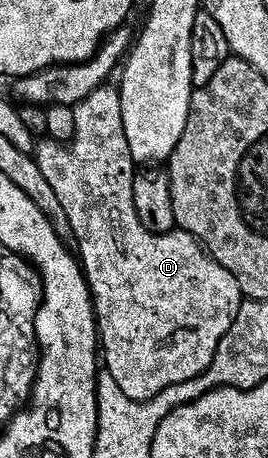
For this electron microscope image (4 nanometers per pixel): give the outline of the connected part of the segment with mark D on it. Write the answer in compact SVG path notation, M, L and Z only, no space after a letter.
M107 84L96 88L96 92L88 93L77 105L74 111L74 135L70 138L68 145L54 141L46 136L35 145L32 153L38 162L40 172L44 172L44 180L48 180L48 185L52 192L56 192L56 197L60 200L60 205L64 207L64 216L68 216L68 224L74 233L73 245L78 245L76 249L77 257L80 259L83 274L86 275L86 282L90 285L90 298L94 301L94 319L98 321L98 341L100 343L100 358L104 363L105 373L110 374L116 380L116 385L120 387L131 400L146 402L150 398L155 398L164 388L178 388L181 382L190 382L197 374L206 374L208 364L212 364L212 356L216 356L216 344L232 328L232 320L236 320L236 312L240 308L244 297L240 284L236 284L236 276L228 272L214 258L210 257L202 248L202 243L198 242L188 232L177 228L166 231L163 234L153 234L136 216L136 210L132 202L132 184L136 173L136 163L132 152L128 152L128 140L124 137L124 120L120 120L120 96L113 85Z

